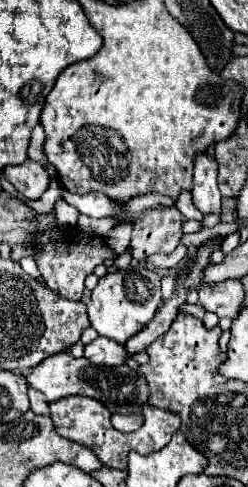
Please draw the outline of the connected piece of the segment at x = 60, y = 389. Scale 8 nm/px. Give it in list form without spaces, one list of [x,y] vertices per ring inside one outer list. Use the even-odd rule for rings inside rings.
[[[59,352],[49,358],[45,358],[41,364],[31,368],[31,372],[25,376],[29,386],[43,392],[47,402],[81,394],[95,398],[107,406],[109,412],[119,412],[119,414],[133,414],[141,412],[141,404],[147,402],[149,390],[147,382],[143,376],[137,376],[137,370],[131,370],[129,366],[97,366],[85,358],[75,358],[69,352]]]

